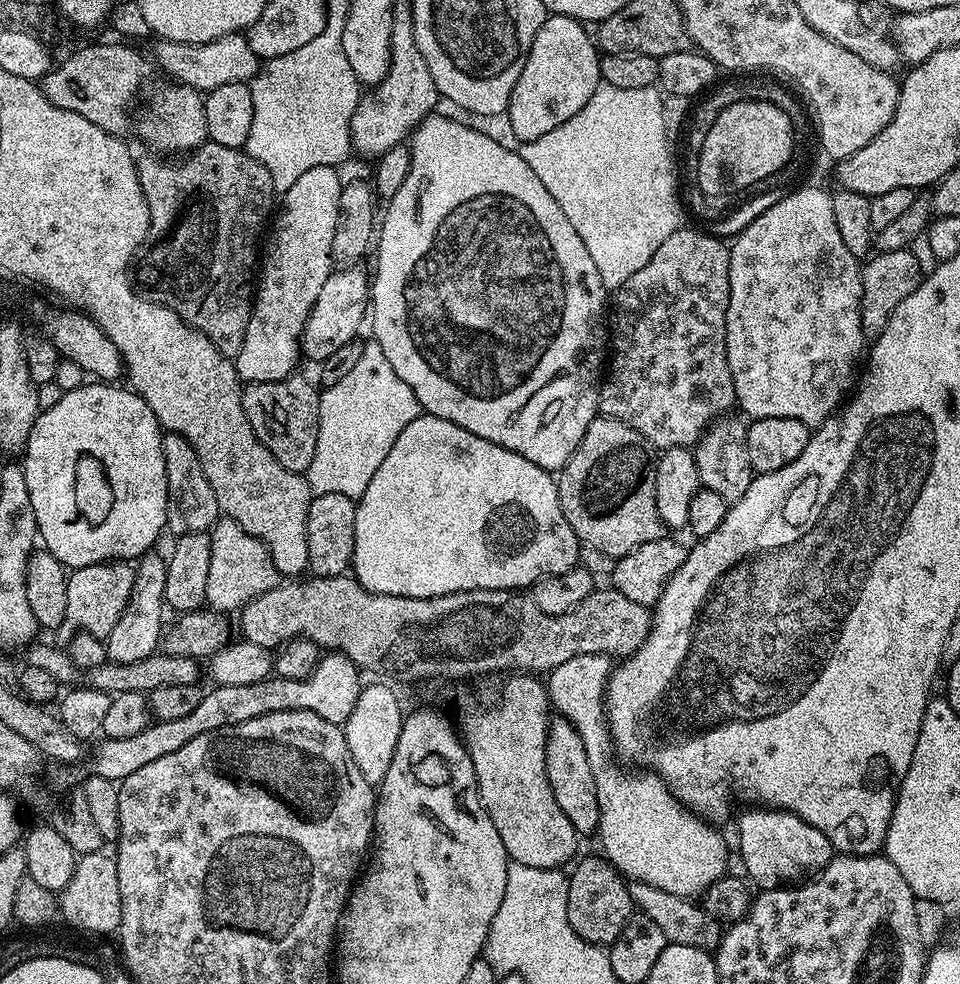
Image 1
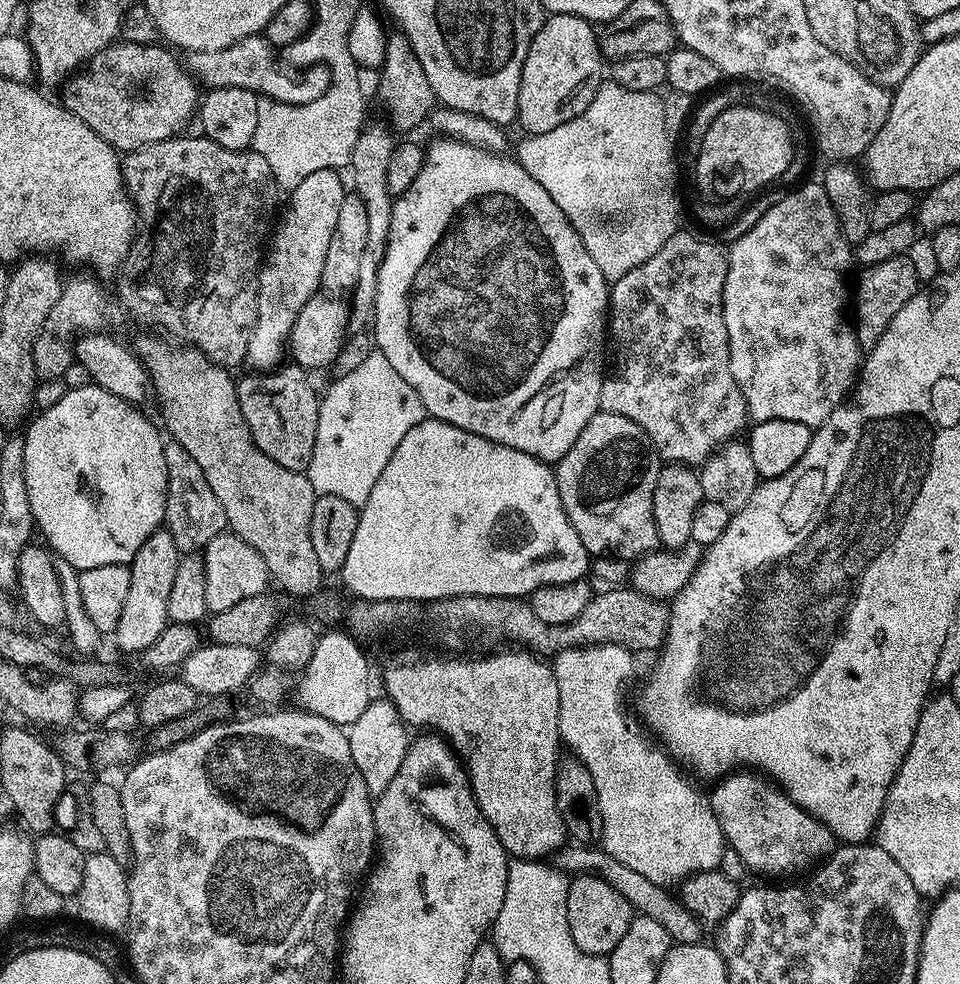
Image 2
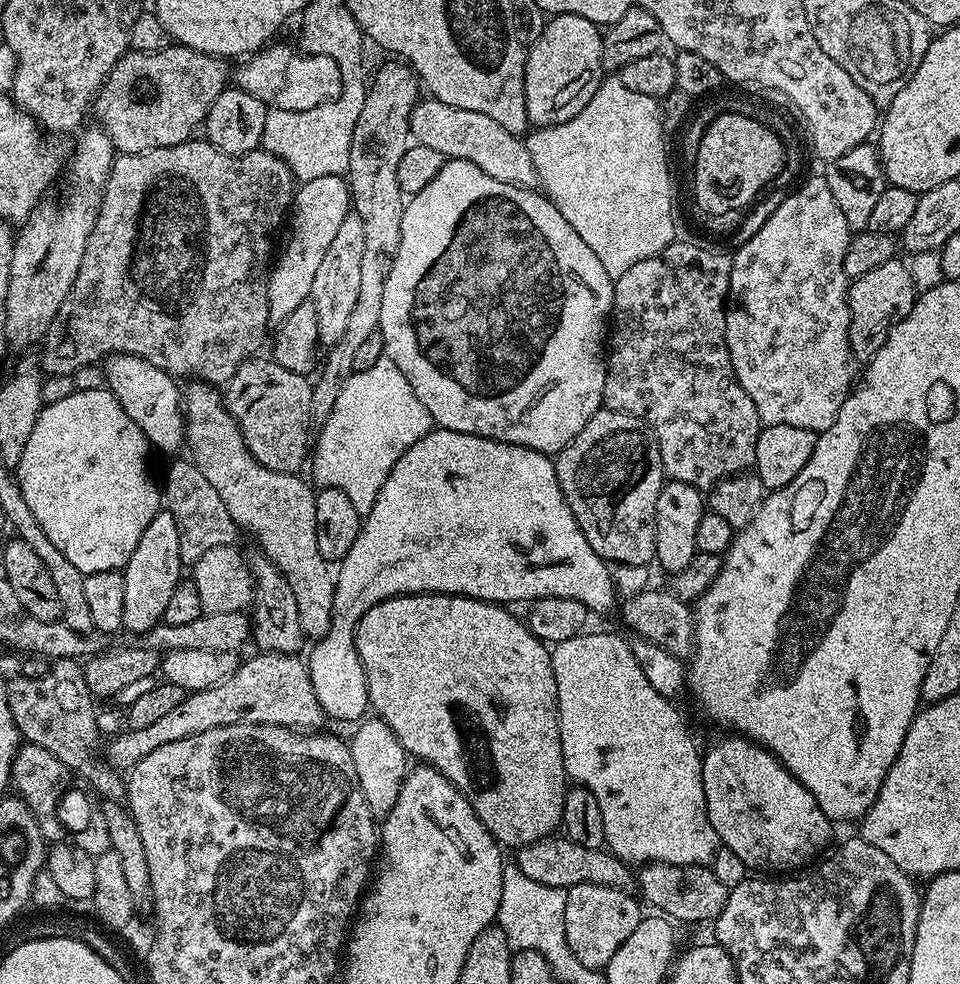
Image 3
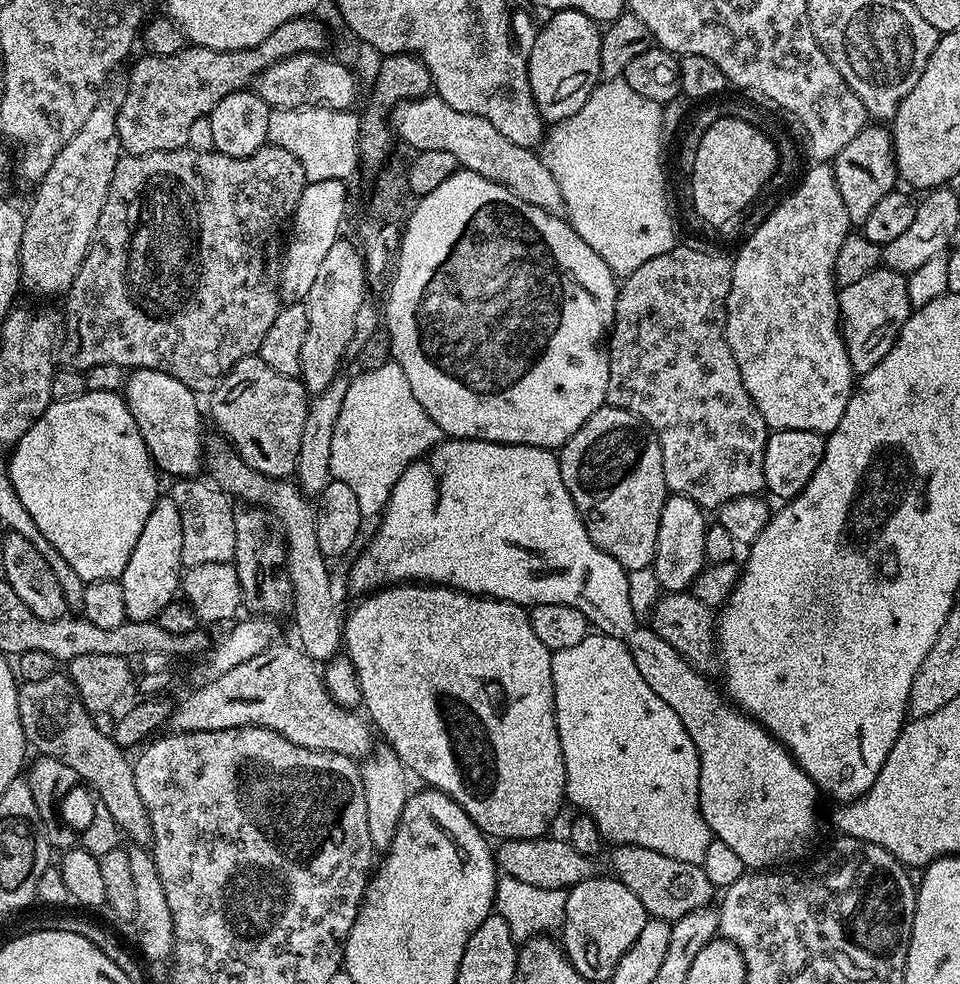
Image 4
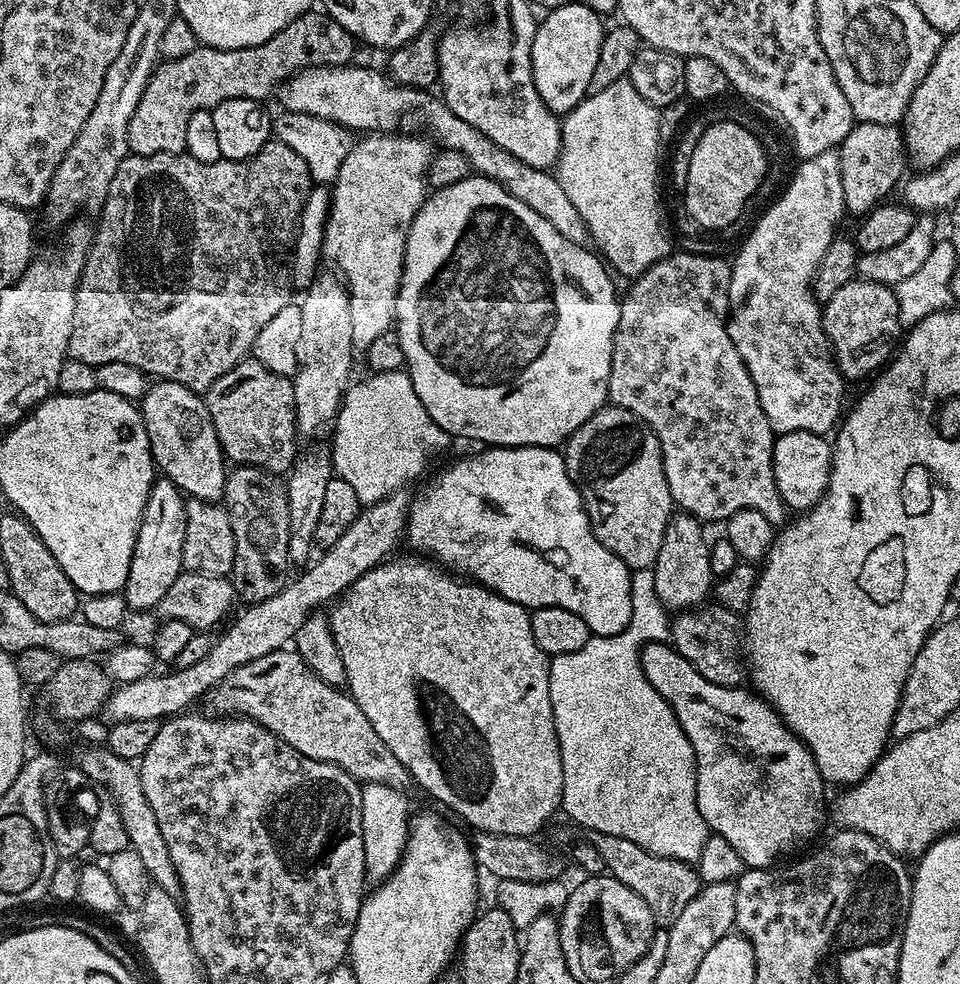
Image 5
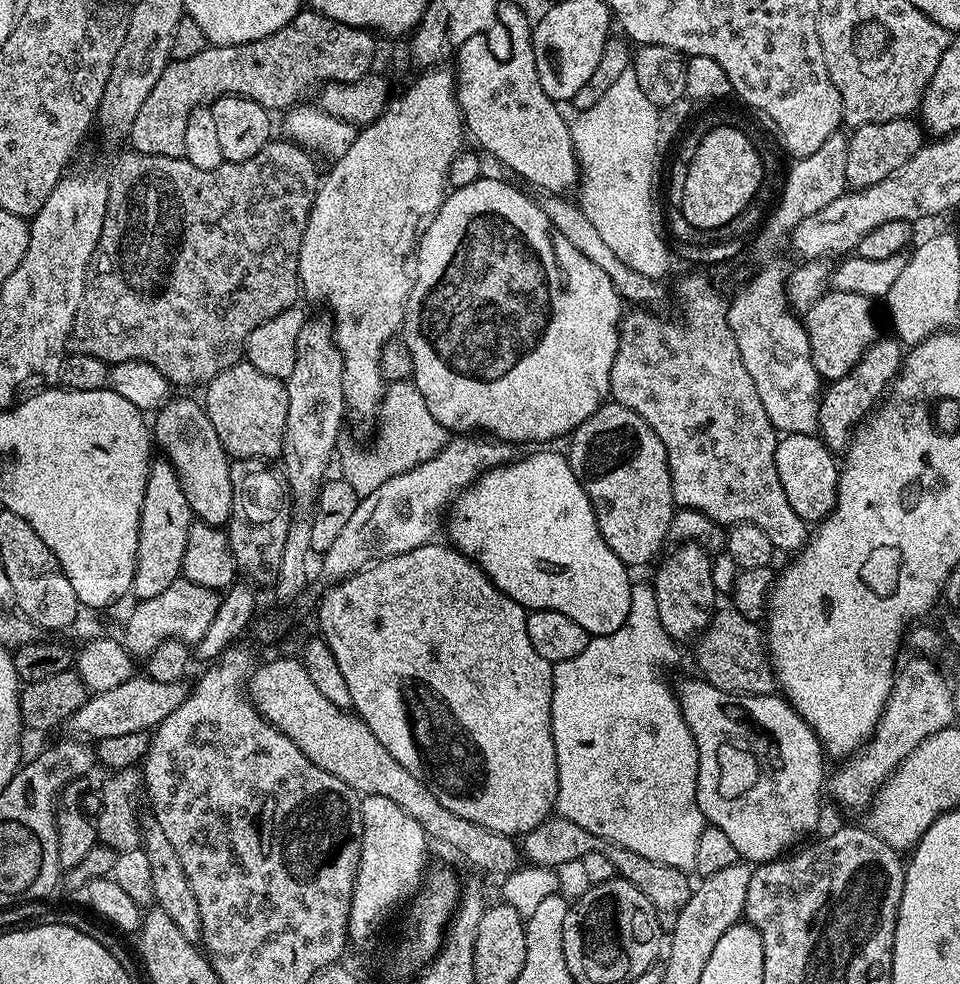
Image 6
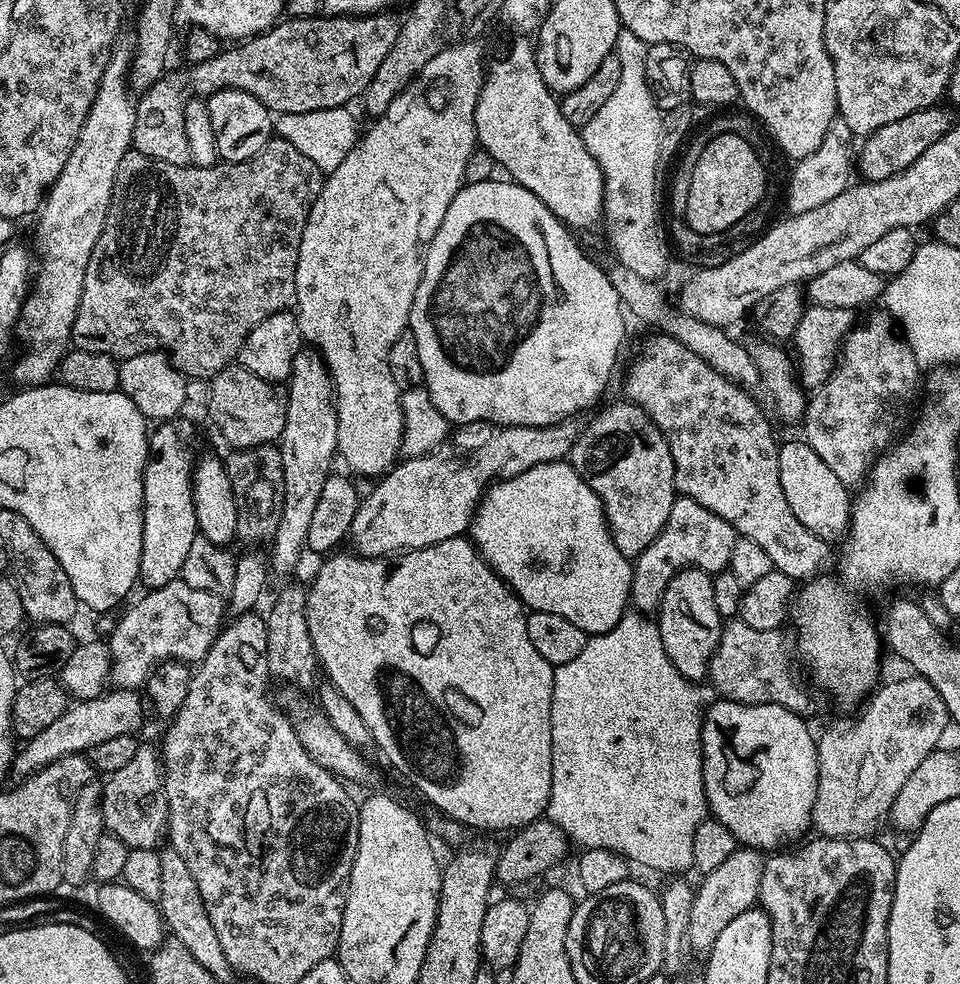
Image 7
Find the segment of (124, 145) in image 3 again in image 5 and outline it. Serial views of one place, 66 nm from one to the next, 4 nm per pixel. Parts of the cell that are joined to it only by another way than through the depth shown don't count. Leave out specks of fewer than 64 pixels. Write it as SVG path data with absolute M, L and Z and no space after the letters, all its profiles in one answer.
M313 10L294 18L274 38L258 46L222 50L197 46L186 58L164 60L157 64L150 82L128 123L128 147L135 155L159 152L184 152L188 144L188 127L199 112L217 108L225 98L246 96L265 98L277 91L284 81L303 68L345 66L353 63L358 41L338 26L323 10Z

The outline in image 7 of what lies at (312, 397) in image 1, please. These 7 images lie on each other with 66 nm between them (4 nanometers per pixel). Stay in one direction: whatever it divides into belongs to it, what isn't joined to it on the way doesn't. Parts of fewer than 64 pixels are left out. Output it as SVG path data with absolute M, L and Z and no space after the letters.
M239 366L223 368L210 381L212 393L208 396L208 408L218 431L233 449L262 447L279 441L286 426L286 396L269 380L250 374Z

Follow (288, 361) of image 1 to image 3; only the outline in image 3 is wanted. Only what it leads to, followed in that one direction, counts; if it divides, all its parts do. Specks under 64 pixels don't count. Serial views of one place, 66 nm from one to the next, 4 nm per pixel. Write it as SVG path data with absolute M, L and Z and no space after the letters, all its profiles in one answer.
M343 175L322 178L313 178L310 181L301 183L295 189L290 209L290 224L292 229L288 232L288 241L284 244L284 253L279 253L278 259L273 263L268 273L268 319L272 322L284 320L302 302L309 299L314 286L314 274L318 271L318 265L322 257L326 255L330 241L334 239L336 232L342 226L342 222L350 215L352 195L348 193L348 182Z

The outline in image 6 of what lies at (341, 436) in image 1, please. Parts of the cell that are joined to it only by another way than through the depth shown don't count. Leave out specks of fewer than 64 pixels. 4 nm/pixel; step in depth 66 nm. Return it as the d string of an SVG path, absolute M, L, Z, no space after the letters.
M394 380L385 387L384 397L380 400L379 420L380 433L368 449L345 443L338 452L339 475L354 486L360 497L374 494L374 490L378 490L382 482L394 478L394 474L409 472L414 466L434 458L450 439L448 429L430 414L426 398L422 398L418 386L411 380Z

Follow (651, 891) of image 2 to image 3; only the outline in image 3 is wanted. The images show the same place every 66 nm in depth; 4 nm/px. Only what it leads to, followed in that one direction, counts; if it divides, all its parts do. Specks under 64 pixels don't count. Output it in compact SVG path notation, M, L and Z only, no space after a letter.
M549 838L528 844L515 853L514 863L526 878L534 878L534 882L542 882L544 886L554 886L565 890L579 884L594 886L610 886L614 890L632 892L637 887L637 877L633 869L623 860L619 860L613 852L604 848L587 848L578 846L578 842L567 838Z

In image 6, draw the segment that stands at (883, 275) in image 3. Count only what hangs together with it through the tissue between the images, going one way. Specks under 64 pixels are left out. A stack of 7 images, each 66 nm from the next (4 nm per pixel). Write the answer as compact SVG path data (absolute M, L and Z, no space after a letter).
M829 290L810 306L803 322L810 338L814 366L821 381L831 382L846 378L846 374L854 370L854 366L866 354L869 346L876 343L876 312L872 309L872 304L874 300L871 296Z

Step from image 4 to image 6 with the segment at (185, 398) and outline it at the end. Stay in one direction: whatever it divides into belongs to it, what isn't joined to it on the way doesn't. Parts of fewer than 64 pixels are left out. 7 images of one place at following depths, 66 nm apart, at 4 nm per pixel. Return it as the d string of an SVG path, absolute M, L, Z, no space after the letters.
M172 398L155 413L154 419L155 447L165 452L161 453L178 474L182 494L186 494L186 502L190 502L193 517L203 524L227 525L233 501L230 457L214 430L214 422L204 413L203 403Z

